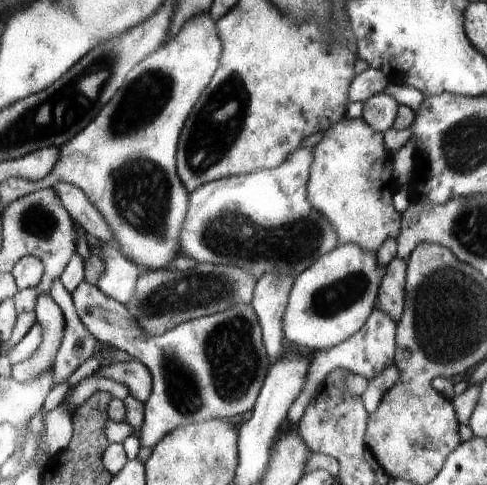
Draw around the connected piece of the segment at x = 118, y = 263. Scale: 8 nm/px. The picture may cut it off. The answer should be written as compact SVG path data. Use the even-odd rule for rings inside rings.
M107 242L100 244L101 259L105 271L99 280L99 289L110 298L116 299L124 306L131 301L142 272L141 267L126 259L121 249L114 248Z

